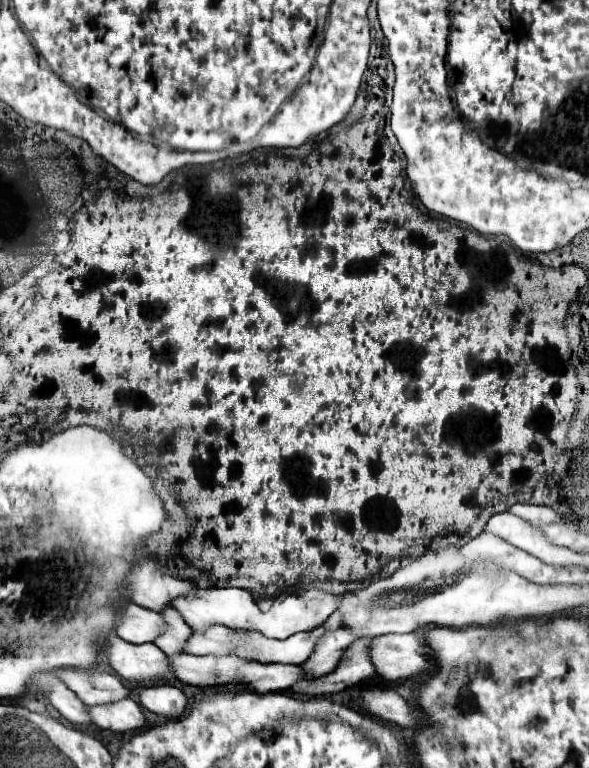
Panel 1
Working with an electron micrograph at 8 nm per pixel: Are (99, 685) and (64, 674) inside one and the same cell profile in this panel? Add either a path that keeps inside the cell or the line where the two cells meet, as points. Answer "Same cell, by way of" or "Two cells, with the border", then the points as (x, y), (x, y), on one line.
Same cell, by way of (99, 684)

